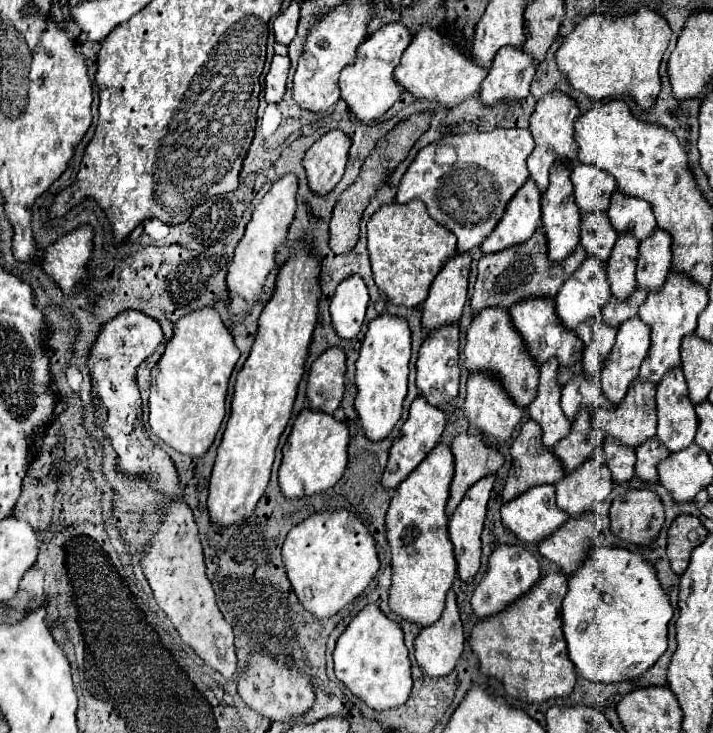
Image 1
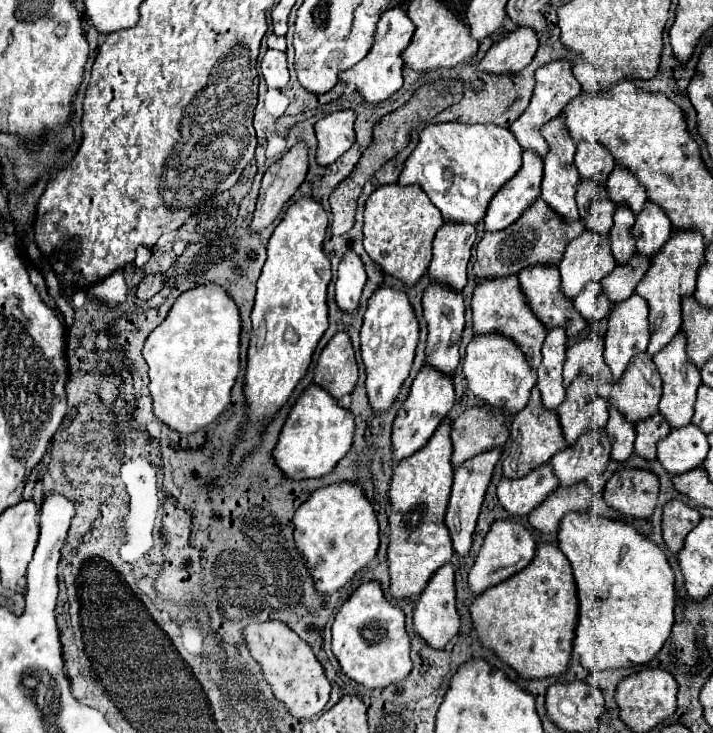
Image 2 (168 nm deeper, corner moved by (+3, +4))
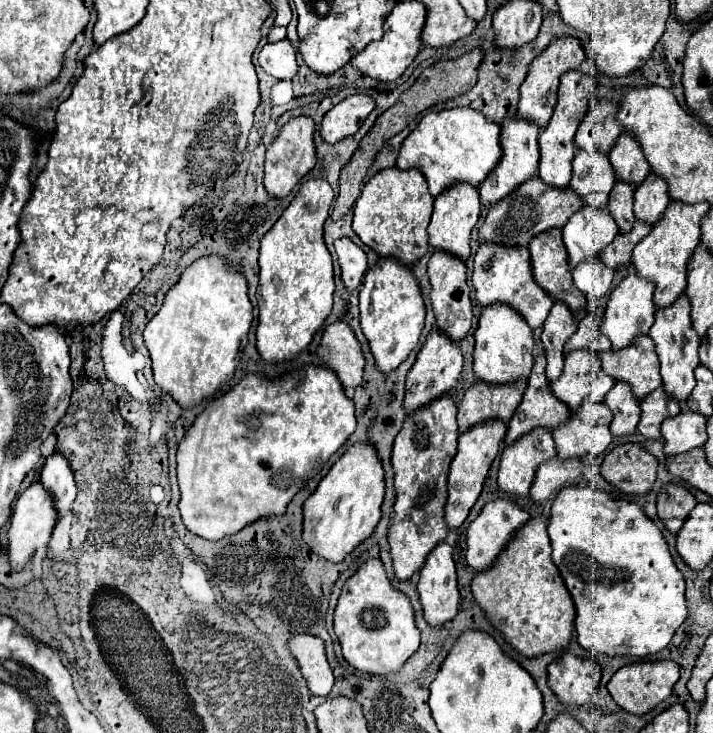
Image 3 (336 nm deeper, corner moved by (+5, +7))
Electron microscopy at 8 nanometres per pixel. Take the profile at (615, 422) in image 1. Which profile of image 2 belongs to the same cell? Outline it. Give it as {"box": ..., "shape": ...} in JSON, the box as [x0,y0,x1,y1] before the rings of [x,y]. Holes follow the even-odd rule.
{"box":[597,353,661,425],"shape":[[[641,353],[629,363],[627,371],[623,373],[623,377],[617,383],[599,381],[597,393],[603,399],[607,399],[609,407],[615,407],[625,417],[625,421],[635,425],[635,423],[645,421],[645,419],[649,419],[657,413],[657,405],[659,405],[659,399],[661,399],[661,377],[659,377],[659,371],[655,369],[653,359],[649,359],[647,353]]]}

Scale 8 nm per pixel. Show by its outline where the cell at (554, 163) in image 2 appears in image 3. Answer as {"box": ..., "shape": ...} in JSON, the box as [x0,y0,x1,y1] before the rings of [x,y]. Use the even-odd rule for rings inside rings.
{"box":[539,68,597,188],"shape":[[[581,68],[569,70],[561,76],[561,86],[559,86],[559,100],[555,106],[555,112],[549,120],[549,124],[543,128],[539,134],[539,150],[541,150],[541,160],[539,160],[539,176],[545,184],[555,186],[555,188],[567,188],[571,180],[571,160],[575,156],[575,144],[573,136],[577,126],[581,124],[581,118],[587,112],[589,100],[595,94],[597,80],[591,74],[585,74]]]}

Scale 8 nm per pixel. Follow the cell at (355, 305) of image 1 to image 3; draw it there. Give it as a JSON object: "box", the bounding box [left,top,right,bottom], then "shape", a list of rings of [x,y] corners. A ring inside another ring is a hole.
{"box":[335,238,367,290],"shape":[[[349,238],[335,240],[335,252],[341,264],[341,280],[345,282],[347,290],[355,290],[367,270],[367,254]]]}

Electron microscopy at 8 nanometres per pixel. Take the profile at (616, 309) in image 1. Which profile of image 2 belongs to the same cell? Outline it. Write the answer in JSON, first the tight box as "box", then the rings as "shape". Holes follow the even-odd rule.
{"box":[603,255,649,305],"shape":[[[635,255],[627,265],[617,265],[605,279],[603,279],[603,291],[607,293],[607,299],[617,305],[619,301],[625,301],[635,293],[635,285],[645,277],[649,269],[649,259]]]}

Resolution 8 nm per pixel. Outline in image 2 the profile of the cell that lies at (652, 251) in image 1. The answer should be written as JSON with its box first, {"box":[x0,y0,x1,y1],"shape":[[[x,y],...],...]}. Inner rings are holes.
{"box":[631,201,671,259],"shape":[[[647,201],[643,213],[637,215],[635,229],[631,231],[637,243],[637,253],[651,259],[669,239],[671,239],[671,221],[659,209],[659,205]]]}

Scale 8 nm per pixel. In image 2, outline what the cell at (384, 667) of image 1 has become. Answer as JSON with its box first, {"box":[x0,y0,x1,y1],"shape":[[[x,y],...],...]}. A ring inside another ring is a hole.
{"box":[331,581,411,689],"shape":[[[377,581],[363,583],[337,611],[331,649],[341,665],[341,671],[367,689],[389,687],[391,683],[407,679],[411,673],[405,615],[383,597]]]}

